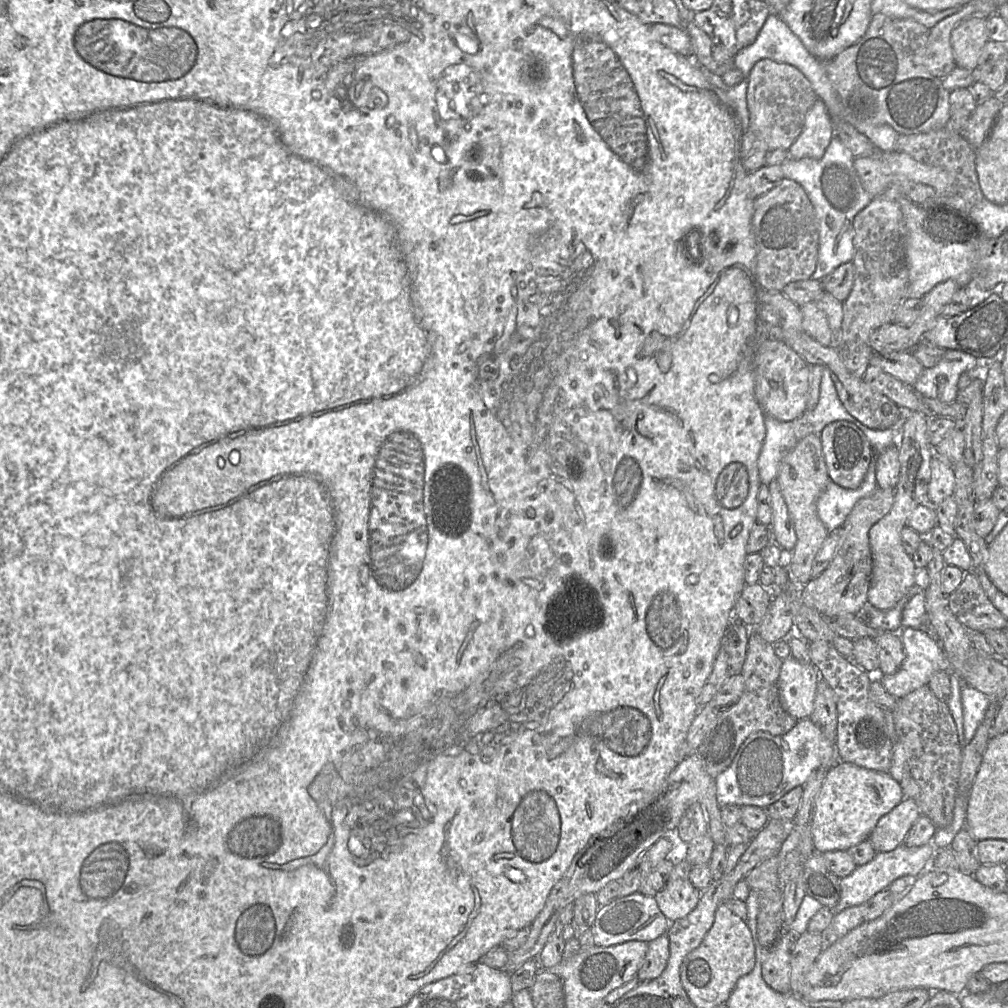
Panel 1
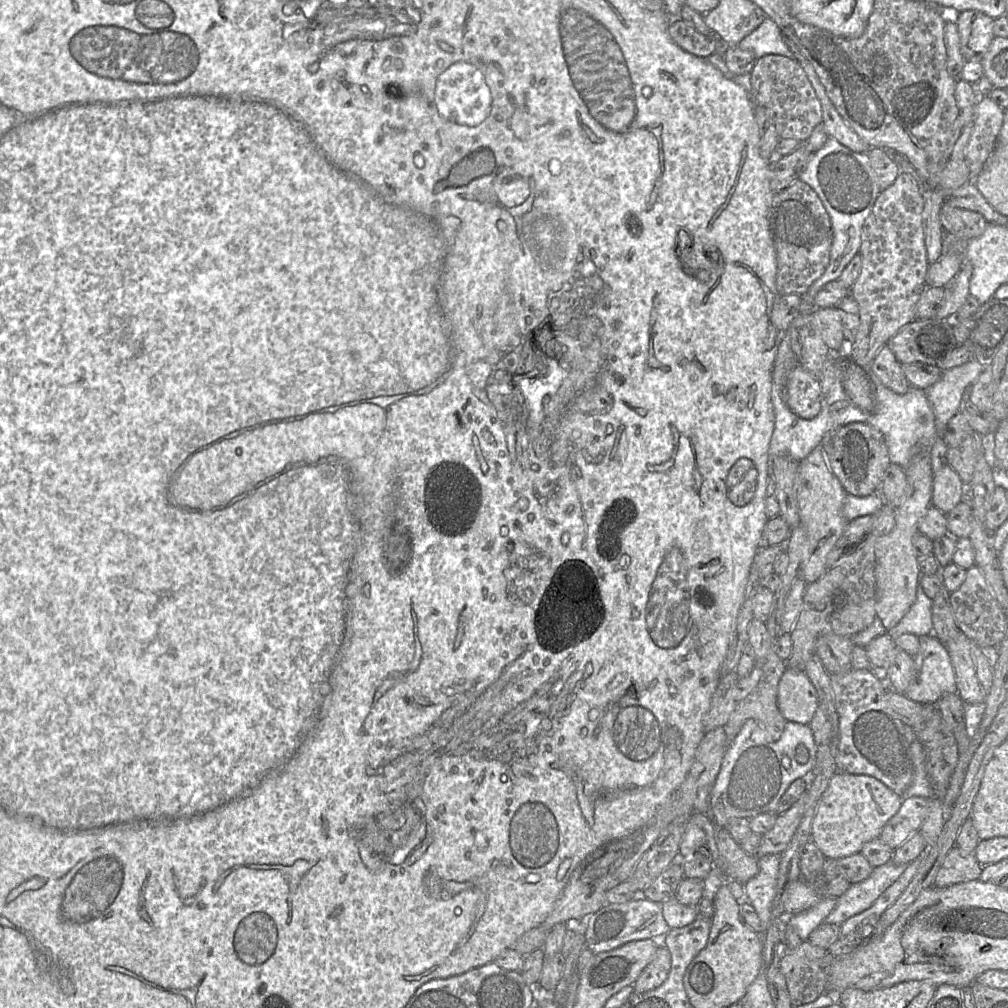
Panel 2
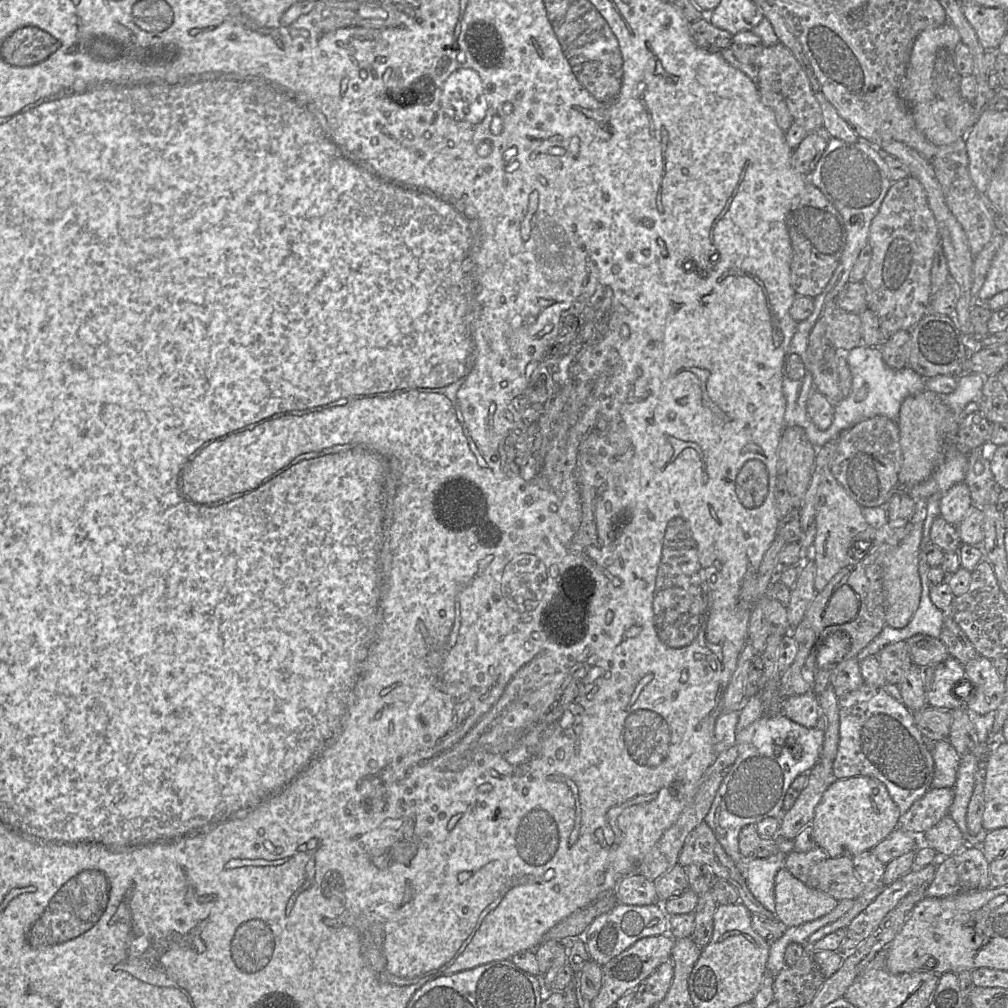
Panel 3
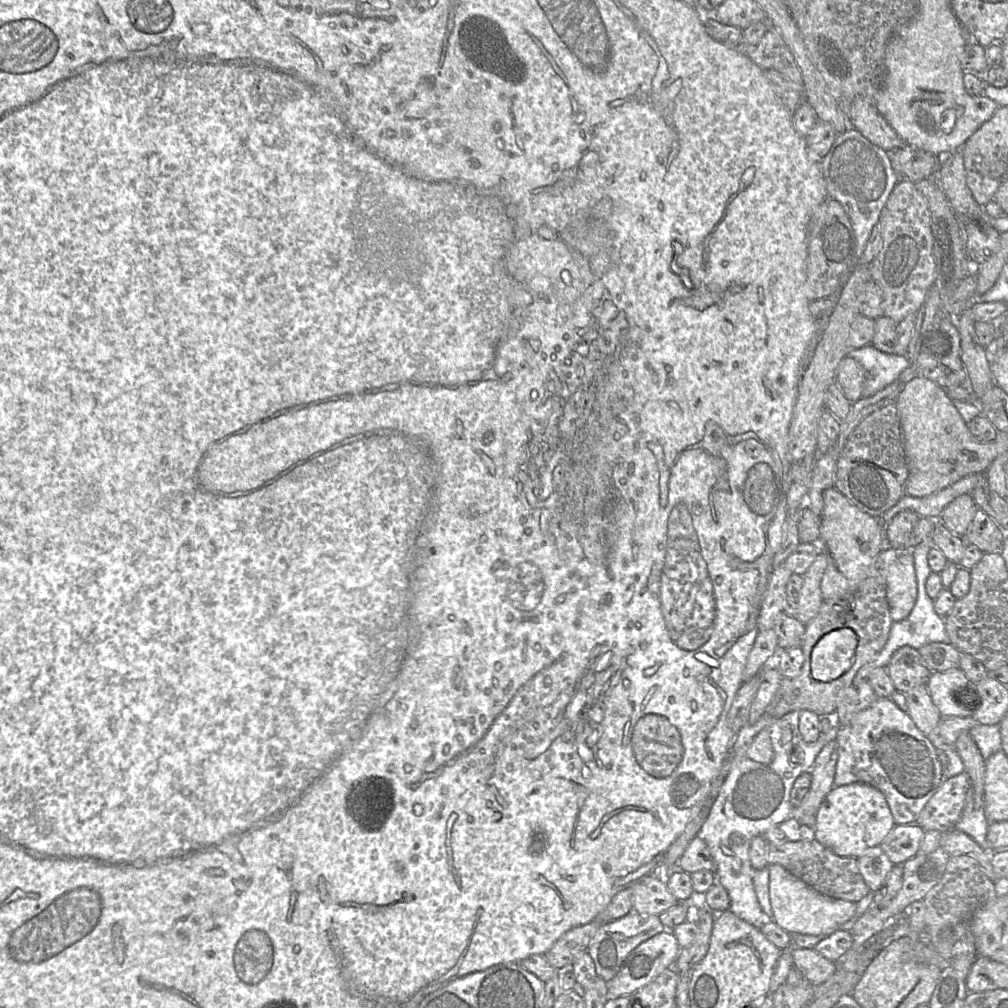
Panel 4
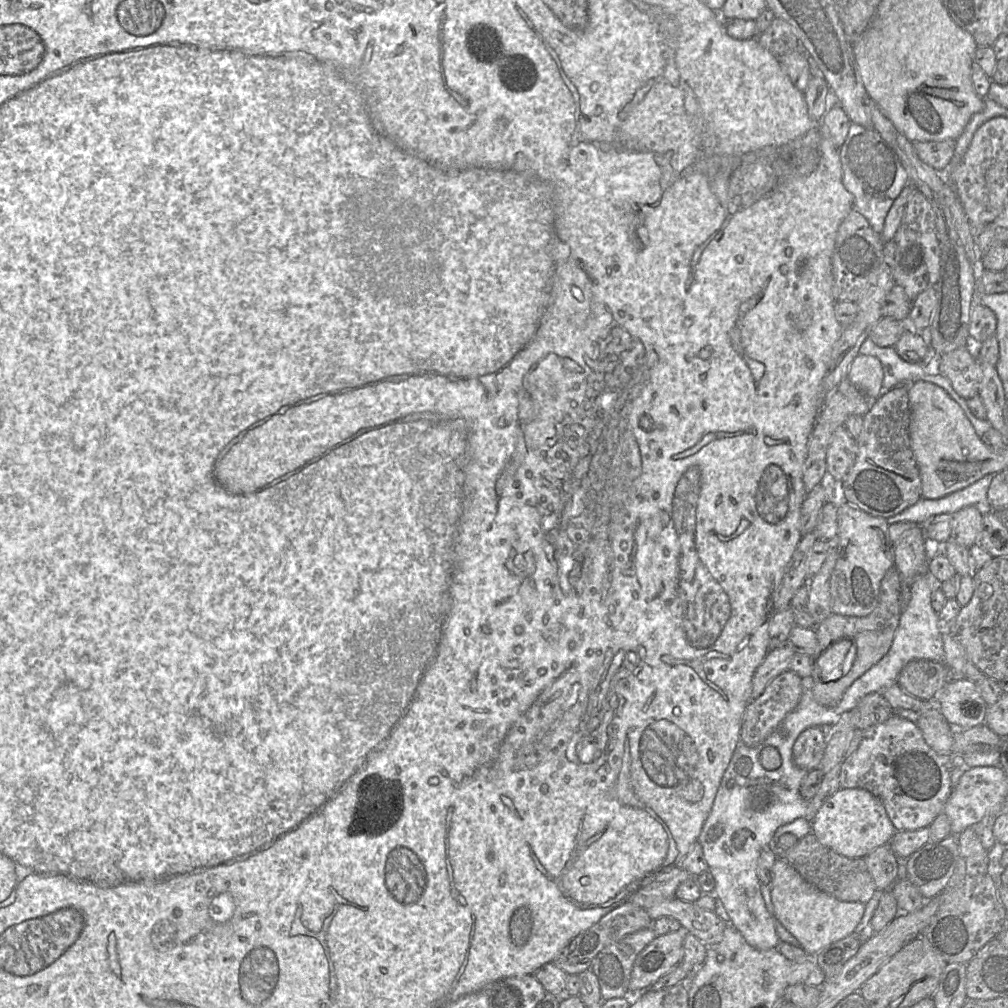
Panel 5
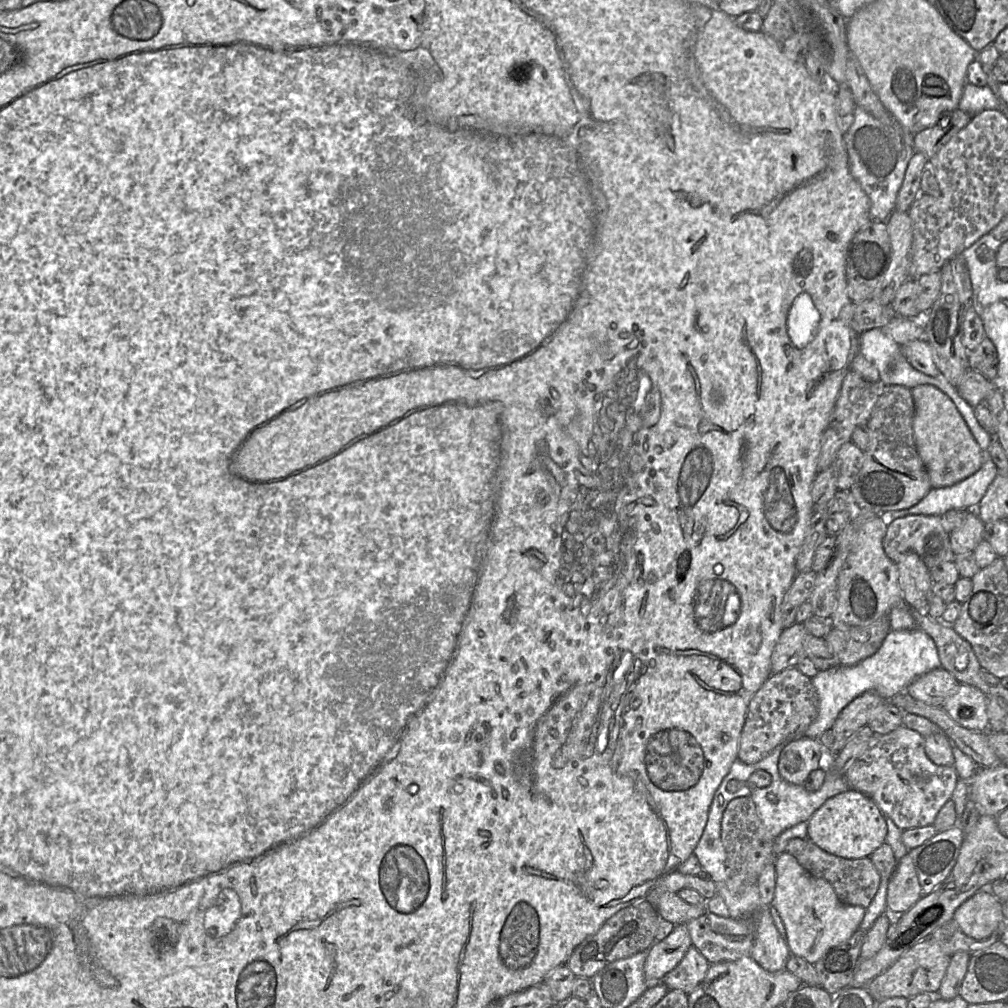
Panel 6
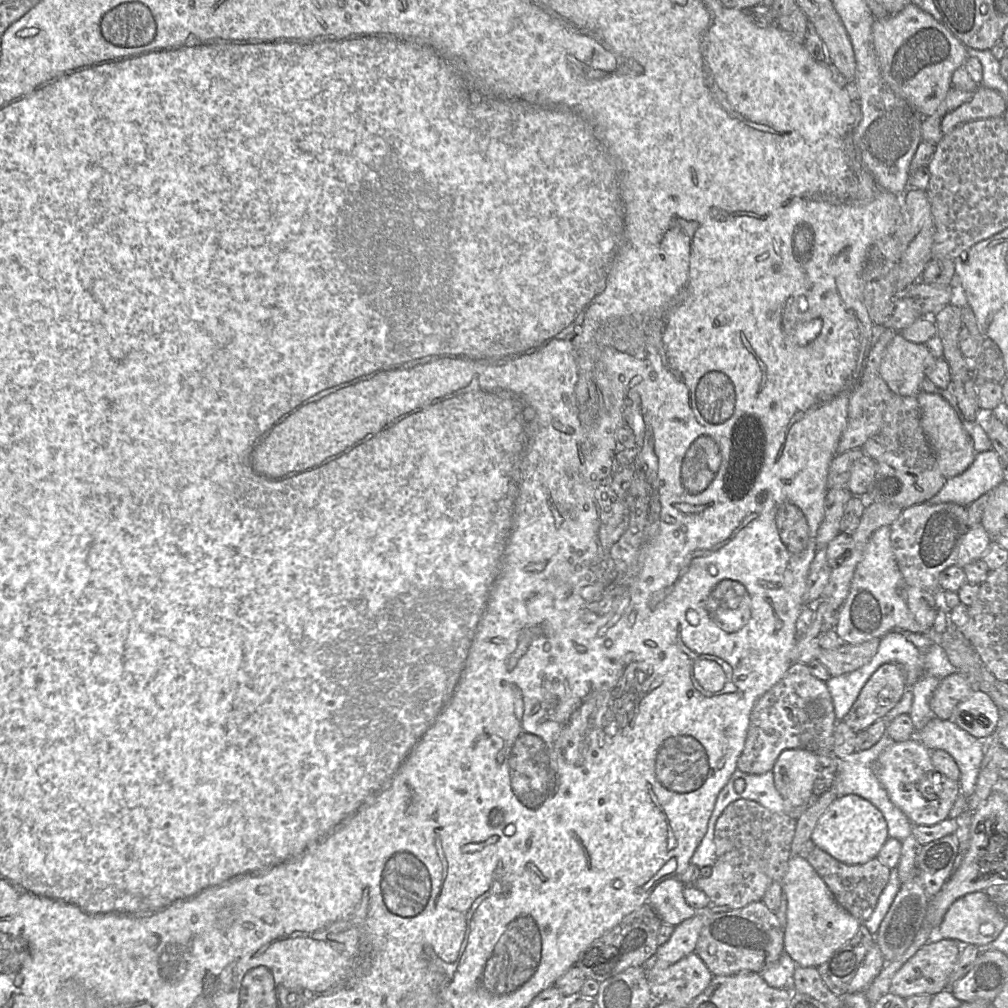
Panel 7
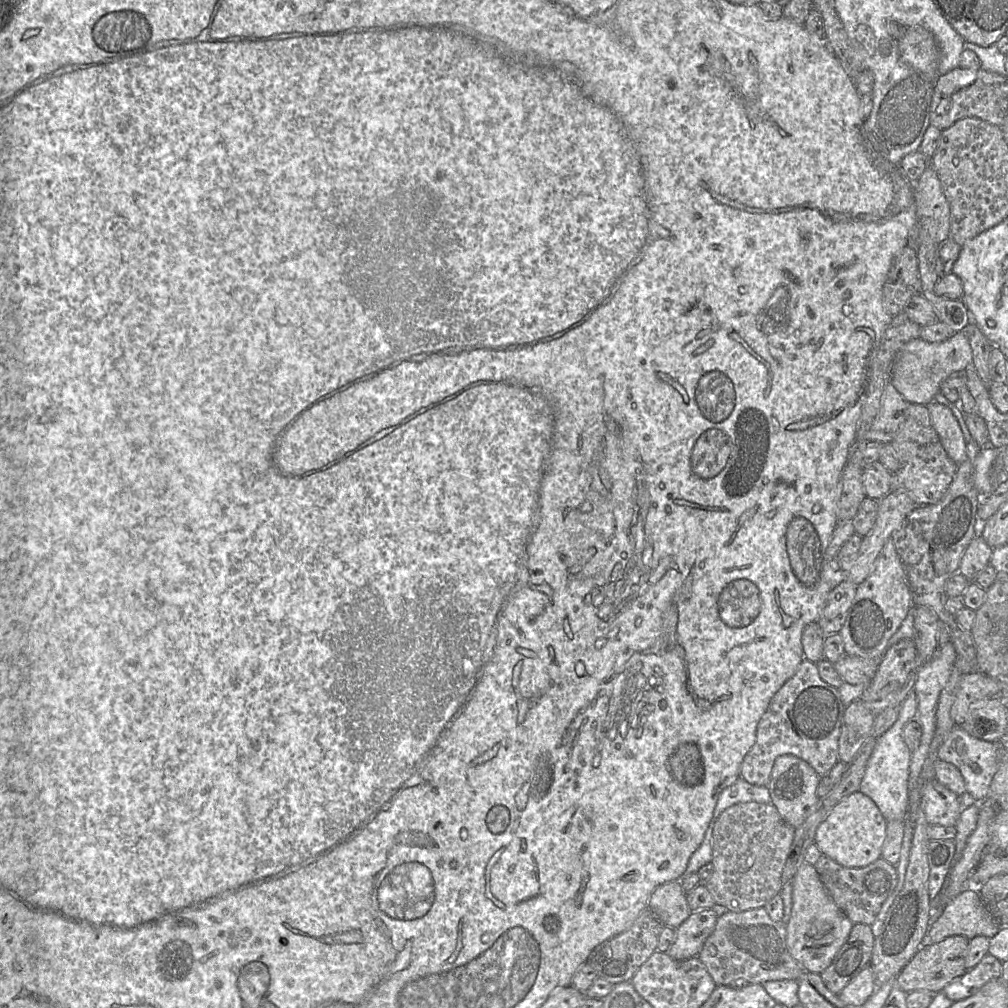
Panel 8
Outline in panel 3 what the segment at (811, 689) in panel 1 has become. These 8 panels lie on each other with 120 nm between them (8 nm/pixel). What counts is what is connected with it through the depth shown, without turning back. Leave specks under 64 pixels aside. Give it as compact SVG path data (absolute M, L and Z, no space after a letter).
M809 692L787 698L781 709L790 720L807 728L815 728L821 714L818 697Z

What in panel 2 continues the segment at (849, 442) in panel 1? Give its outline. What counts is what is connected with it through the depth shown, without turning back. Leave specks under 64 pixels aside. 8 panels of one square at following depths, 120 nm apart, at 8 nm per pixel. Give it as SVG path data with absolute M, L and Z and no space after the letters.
M862 422L849 423L828 432L821 447L829 468L847 494L864 497L880 493L884 473L891 462L884 436L877 428Z

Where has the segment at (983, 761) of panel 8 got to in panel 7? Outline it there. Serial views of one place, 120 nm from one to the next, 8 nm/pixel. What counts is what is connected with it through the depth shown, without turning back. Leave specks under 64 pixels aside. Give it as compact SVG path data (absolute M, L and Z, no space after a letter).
M934 716L920 731L915 732L930 751L942 749L955 760L960 771L960 791L965 797L973 794L984 757L983 741L949 720Z

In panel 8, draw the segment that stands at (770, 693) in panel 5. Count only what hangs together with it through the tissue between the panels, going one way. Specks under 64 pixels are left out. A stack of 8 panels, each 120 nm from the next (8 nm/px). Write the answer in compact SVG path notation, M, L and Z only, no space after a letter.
M804 658L796 673L775 693L759 720L756 741L744 757L740 776L753 786L768 786L774 762L784 754L791 754L808 762L820 777L825 776L838 762L838 742L845 710L838 689L824 682L816 664Z

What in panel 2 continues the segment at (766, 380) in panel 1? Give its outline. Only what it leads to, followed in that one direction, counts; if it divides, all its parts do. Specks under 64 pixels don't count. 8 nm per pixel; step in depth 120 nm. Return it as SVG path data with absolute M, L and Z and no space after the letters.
M798 364L788 375L785 403L803 419L813 419L821 411L822 393L818 379Z

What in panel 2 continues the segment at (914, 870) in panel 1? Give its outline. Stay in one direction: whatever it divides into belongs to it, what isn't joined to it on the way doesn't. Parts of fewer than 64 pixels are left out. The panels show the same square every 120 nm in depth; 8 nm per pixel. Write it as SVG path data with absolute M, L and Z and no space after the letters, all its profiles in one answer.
M892 861L875 867L870 876L853 883L837 898L836 906L824 919L824 923L841 925L850 917L868 909L877 898L903 874L907 864Z

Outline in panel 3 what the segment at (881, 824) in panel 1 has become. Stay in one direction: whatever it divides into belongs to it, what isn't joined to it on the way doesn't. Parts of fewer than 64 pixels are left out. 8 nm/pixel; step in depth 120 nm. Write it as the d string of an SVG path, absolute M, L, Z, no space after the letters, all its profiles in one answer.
M931 788L916 800L905 813L900 814L897 827L914 836L922 836L944 816L948 815L953 800L954 791L952 788Z

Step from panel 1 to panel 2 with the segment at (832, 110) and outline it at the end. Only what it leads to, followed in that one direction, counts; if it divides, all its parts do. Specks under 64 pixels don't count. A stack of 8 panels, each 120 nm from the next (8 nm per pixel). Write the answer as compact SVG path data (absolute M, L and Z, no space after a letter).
M767 17L757 29L746 36L737 46L742 50L751 51L757 60L771 54L794 59L781 30L772 19Z

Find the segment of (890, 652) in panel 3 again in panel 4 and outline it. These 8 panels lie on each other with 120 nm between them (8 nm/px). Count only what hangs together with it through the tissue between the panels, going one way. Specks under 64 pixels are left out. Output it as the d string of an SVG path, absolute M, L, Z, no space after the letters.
M907 645L893 653L886 669L895 689L903 694L919 685L926 684L932 673L925 666L918 650Z

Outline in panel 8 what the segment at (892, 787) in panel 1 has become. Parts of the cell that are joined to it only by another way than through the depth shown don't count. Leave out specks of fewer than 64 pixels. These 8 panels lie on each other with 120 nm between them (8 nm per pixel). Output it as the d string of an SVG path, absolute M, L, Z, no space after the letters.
M861 792L843 798L818 826L815 844L823 855L847 868L868 866L881 858L887 821L877 805Z

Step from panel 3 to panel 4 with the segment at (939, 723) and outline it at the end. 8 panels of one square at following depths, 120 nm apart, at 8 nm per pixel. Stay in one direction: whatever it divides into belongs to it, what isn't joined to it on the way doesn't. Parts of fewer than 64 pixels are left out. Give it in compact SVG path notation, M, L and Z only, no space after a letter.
M943 716L938 725L926 737L938 750L944 752L956 750L958 736L978 724L979 722L972 717Z

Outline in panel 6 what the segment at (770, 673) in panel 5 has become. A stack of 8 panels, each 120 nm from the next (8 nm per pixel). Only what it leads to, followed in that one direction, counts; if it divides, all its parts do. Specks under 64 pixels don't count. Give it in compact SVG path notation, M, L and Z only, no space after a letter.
M794 623L784 628L771 656L771 672L776 674L787 668L795 667L806 657L804 640L809 634L803 623Z

